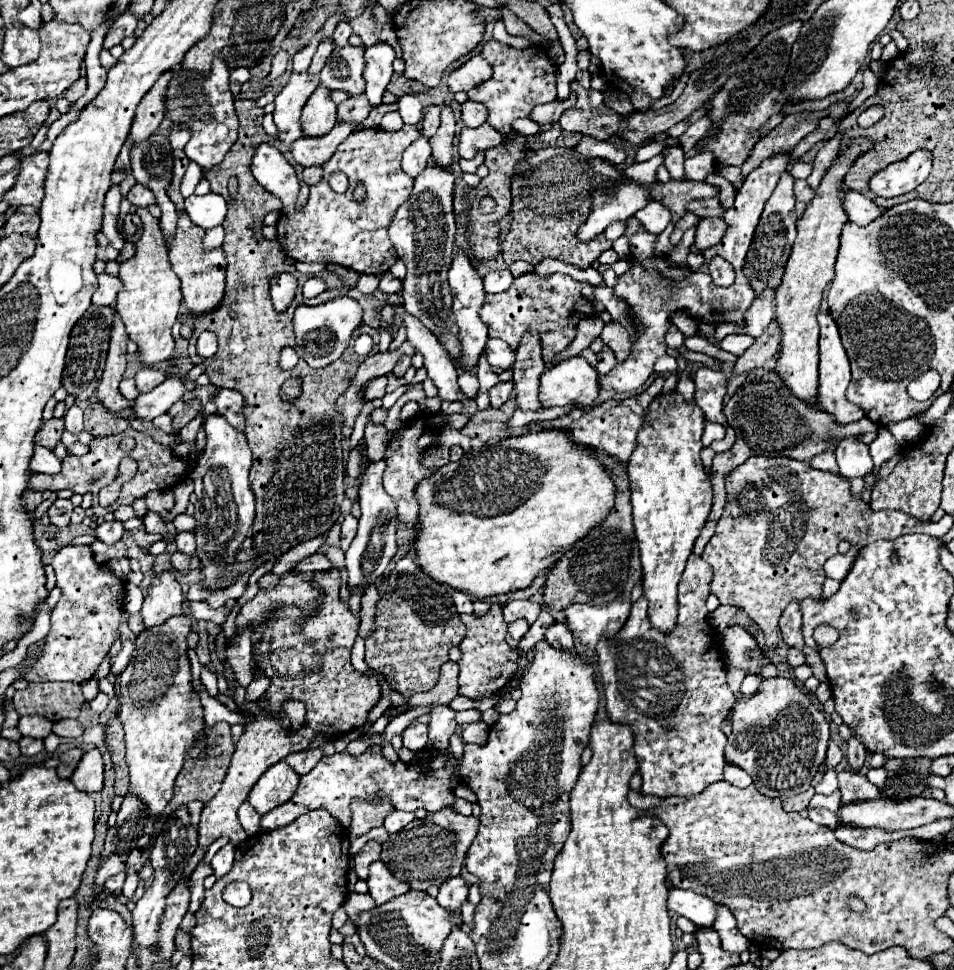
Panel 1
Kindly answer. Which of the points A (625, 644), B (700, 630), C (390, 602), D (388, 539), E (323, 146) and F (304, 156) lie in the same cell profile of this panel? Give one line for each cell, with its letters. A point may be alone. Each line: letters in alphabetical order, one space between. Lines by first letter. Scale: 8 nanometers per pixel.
A B
C
D
E F

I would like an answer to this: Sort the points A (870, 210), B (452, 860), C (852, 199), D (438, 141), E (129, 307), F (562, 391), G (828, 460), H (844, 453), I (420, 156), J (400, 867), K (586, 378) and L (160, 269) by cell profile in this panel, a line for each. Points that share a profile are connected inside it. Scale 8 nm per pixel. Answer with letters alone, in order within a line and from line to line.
A C
B J
D
E L
F K
G
H
I

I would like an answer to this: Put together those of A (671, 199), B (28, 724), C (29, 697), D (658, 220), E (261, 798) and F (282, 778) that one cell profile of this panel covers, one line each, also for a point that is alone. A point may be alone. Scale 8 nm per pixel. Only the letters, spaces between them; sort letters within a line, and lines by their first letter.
A
B
C
D
E F

